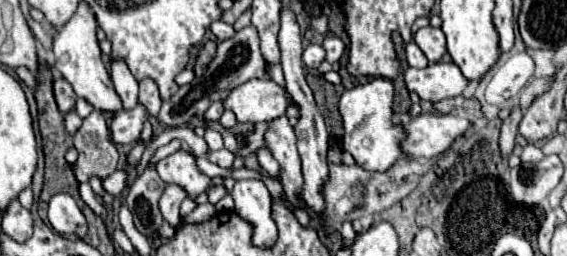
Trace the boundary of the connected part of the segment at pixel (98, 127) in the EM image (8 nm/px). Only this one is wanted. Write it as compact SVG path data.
M93 111L87 119L83 119L83 125L73 135L73 143L79 151L79 159L73 165L79 183L87 183L91 175L99 175L103 179L115 171L117 147L111 143L103 113Z

